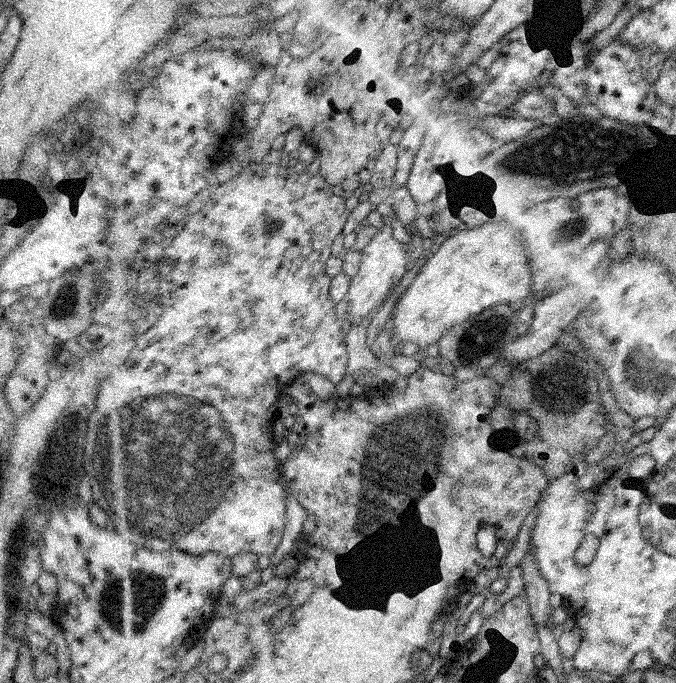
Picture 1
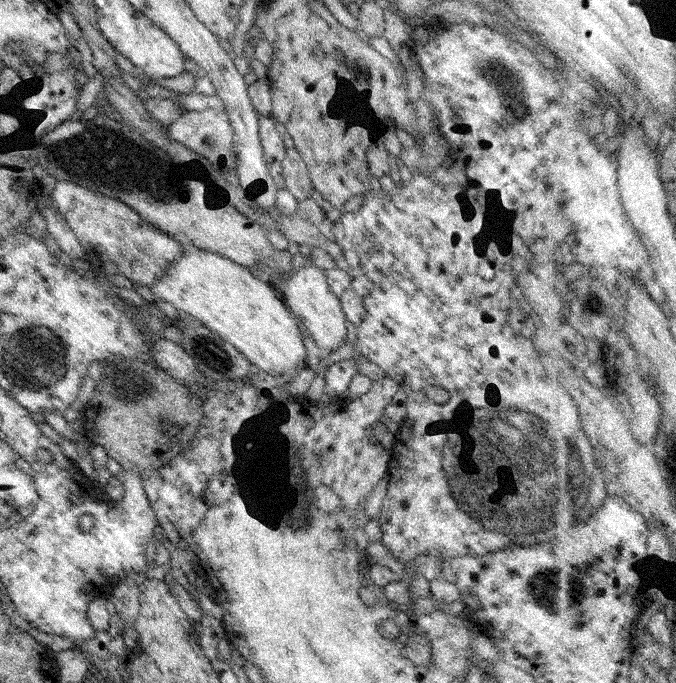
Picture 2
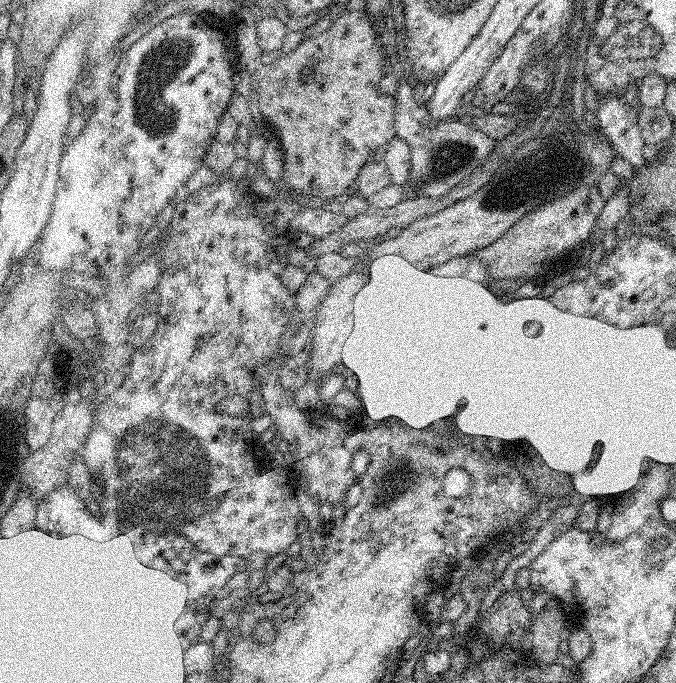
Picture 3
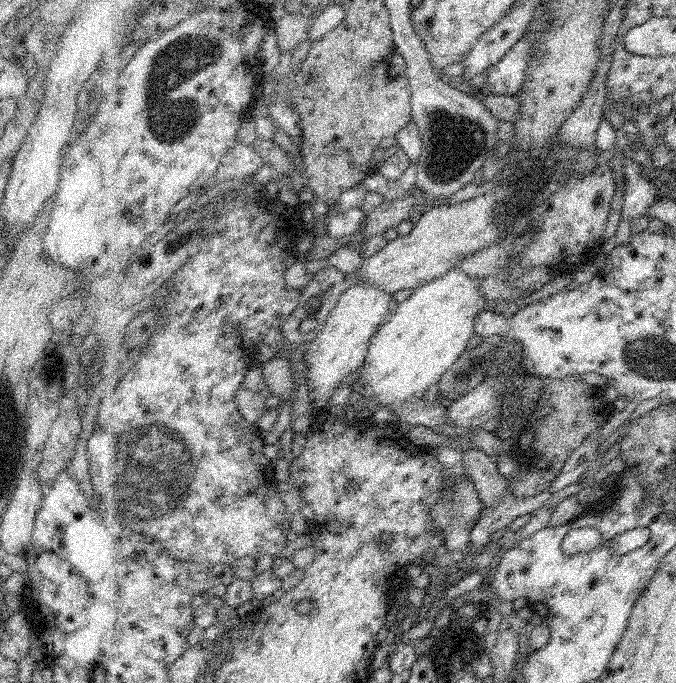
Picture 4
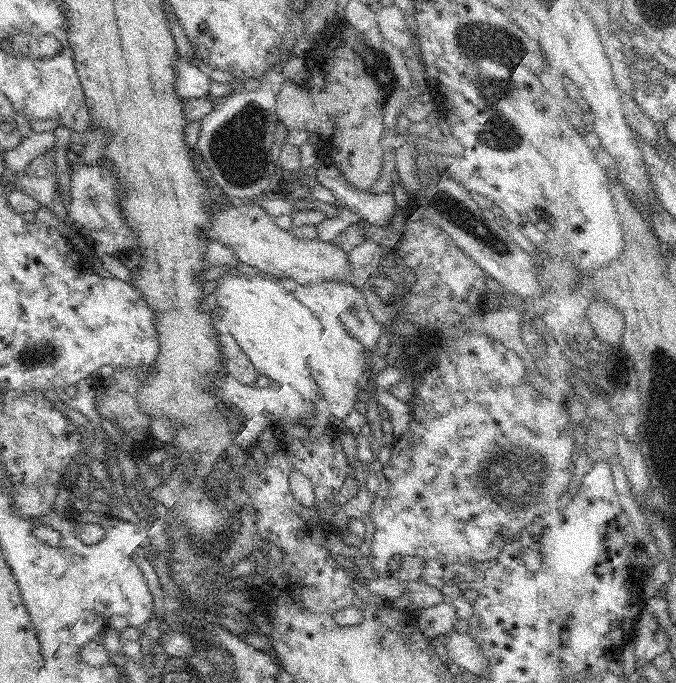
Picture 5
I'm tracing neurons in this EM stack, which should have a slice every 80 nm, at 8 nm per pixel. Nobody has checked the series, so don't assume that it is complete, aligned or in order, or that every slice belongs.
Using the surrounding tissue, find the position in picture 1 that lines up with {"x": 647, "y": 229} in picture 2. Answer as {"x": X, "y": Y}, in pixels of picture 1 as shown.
{"x": 12, "y": 248}

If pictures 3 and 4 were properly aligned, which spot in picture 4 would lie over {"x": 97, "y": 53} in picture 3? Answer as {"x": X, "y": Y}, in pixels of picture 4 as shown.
{"x": 106, "y": 55}

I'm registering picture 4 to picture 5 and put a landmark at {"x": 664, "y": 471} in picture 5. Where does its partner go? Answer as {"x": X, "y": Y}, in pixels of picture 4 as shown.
{"x": 2, "y": 472}

